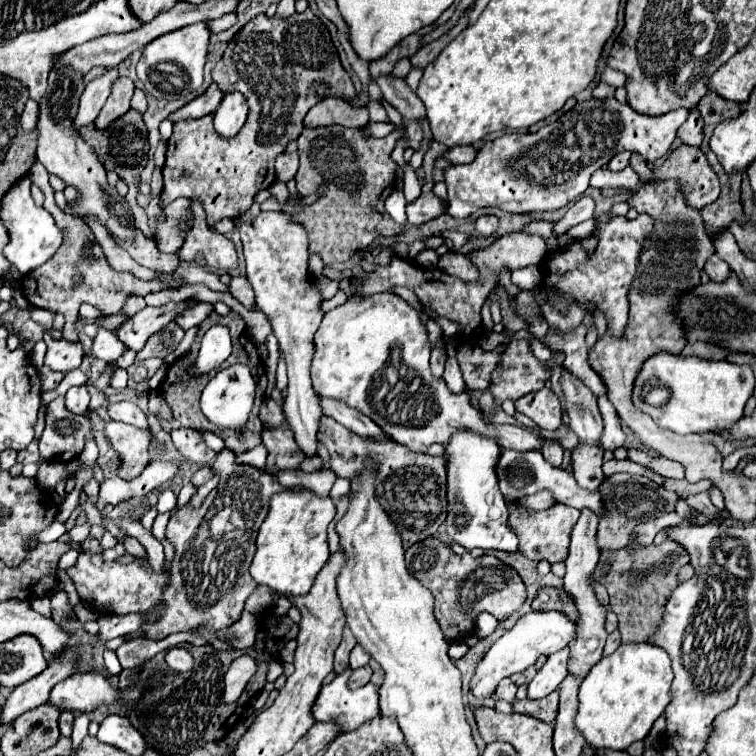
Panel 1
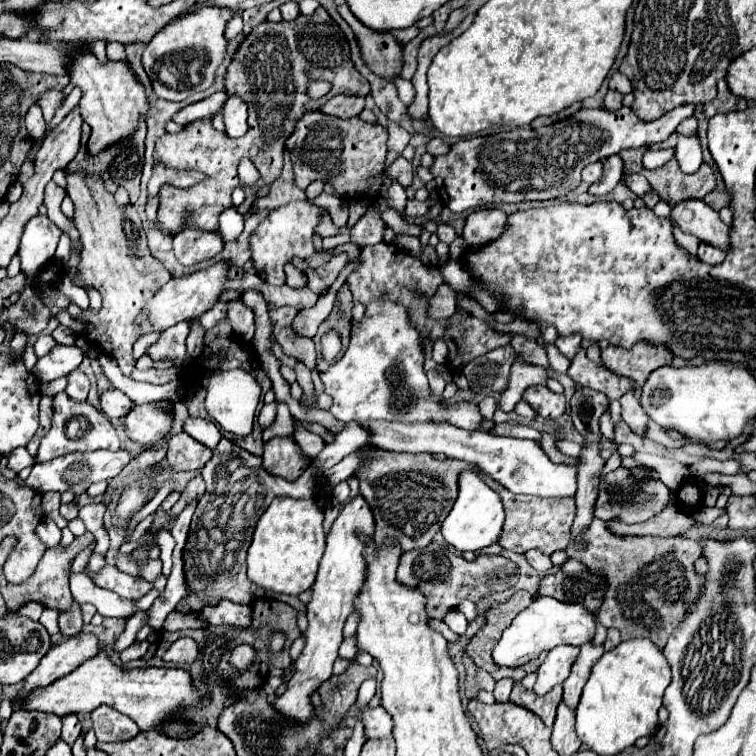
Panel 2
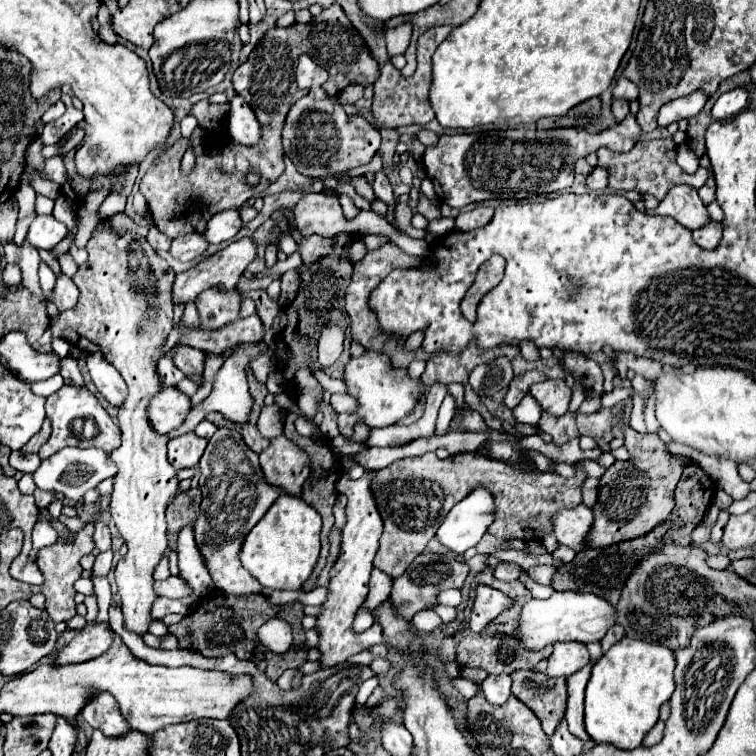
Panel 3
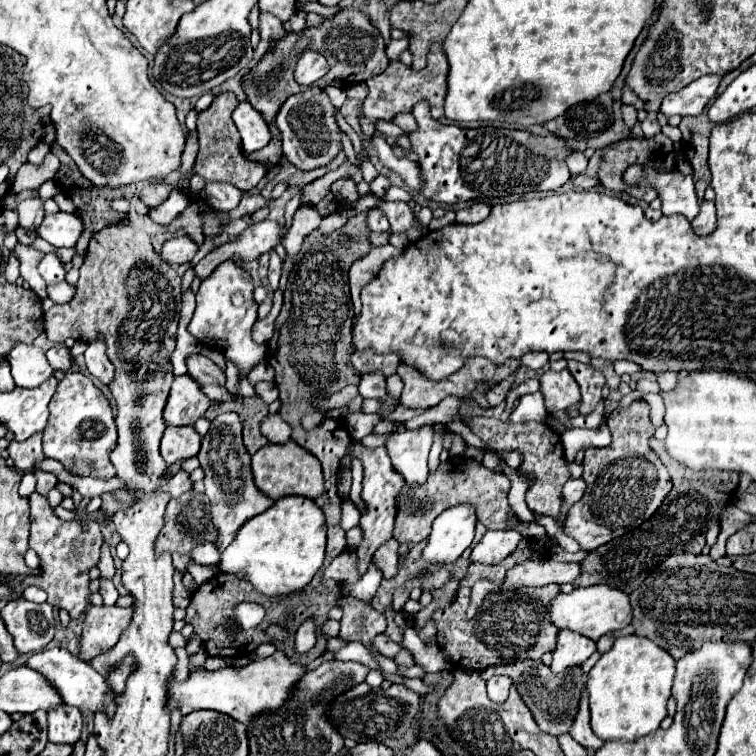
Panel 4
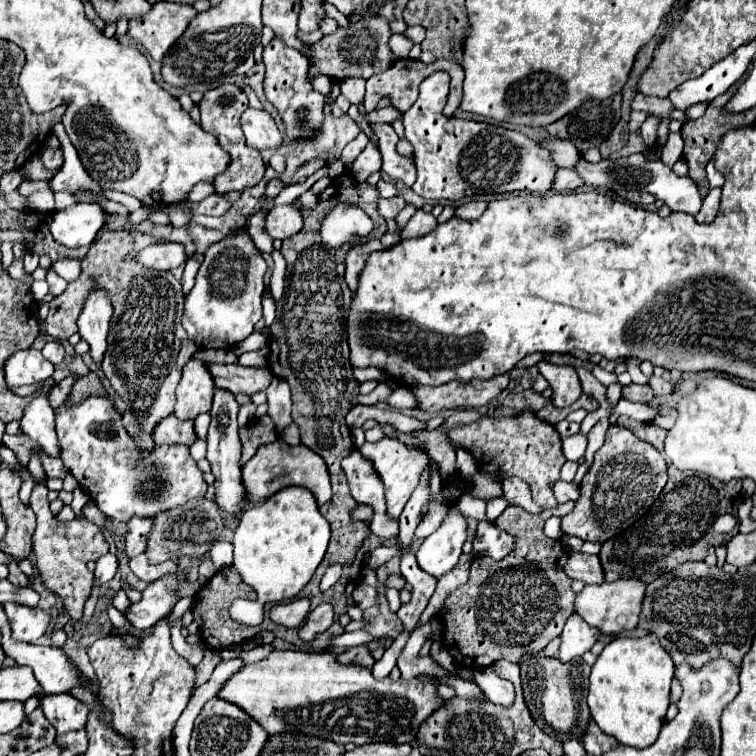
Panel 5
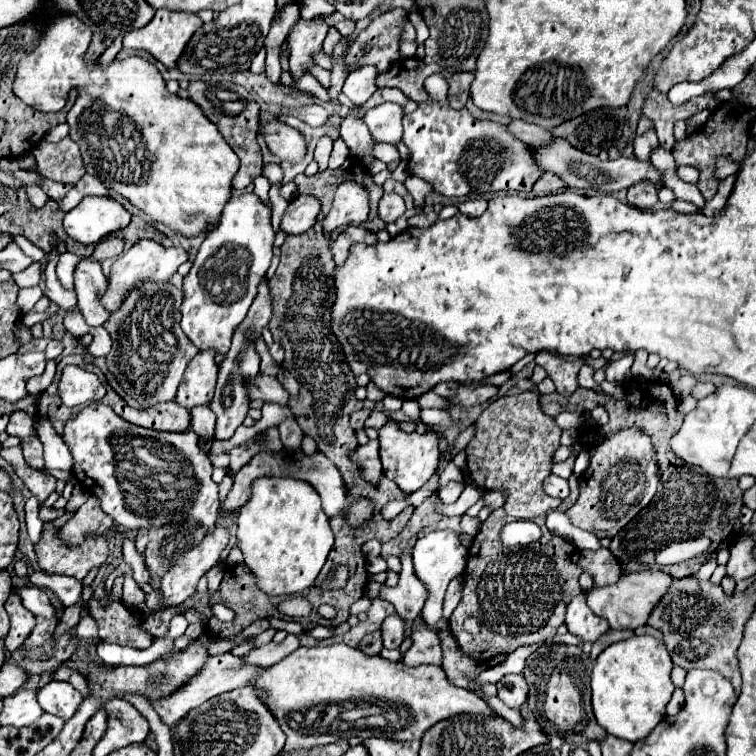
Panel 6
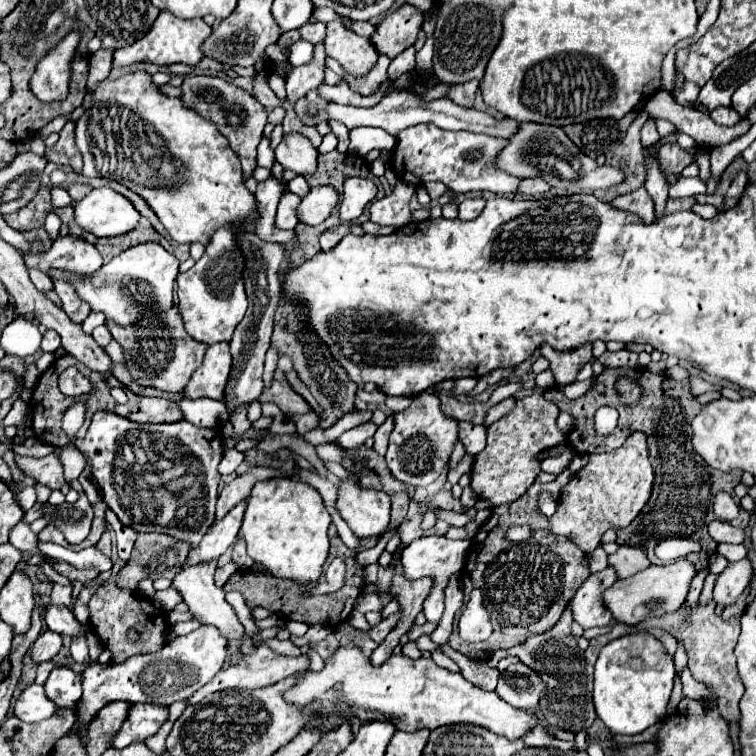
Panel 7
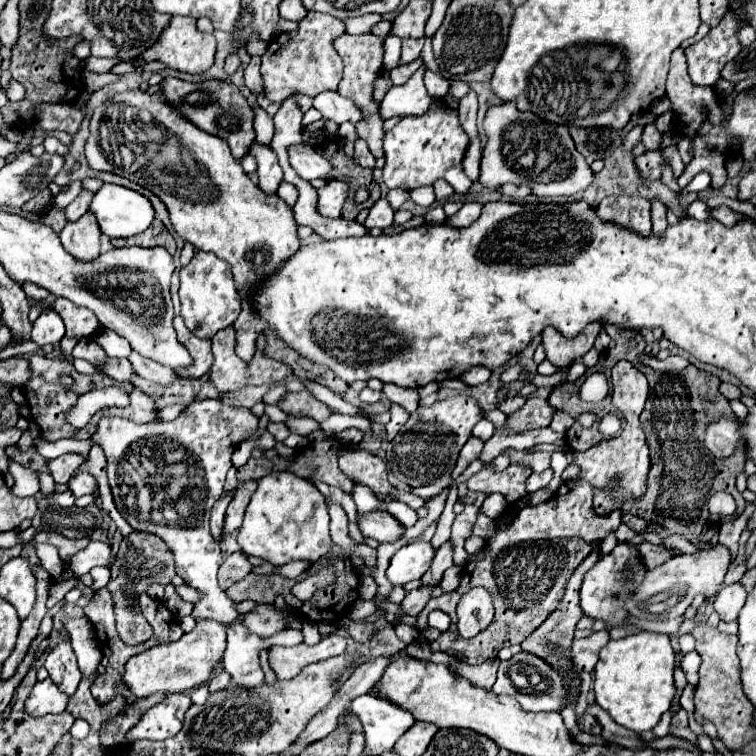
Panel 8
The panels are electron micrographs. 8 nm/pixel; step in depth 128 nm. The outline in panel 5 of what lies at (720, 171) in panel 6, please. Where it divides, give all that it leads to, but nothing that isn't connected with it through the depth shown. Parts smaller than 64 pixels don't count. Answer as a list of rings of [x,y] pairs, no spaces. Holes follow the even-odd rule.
[[[712,158],[706,166],[706,175],[709,180],[710,188],[722,187],[725,182],[724,176],[722,176],[722,174],[718,172],[714,166],[714,158]]]

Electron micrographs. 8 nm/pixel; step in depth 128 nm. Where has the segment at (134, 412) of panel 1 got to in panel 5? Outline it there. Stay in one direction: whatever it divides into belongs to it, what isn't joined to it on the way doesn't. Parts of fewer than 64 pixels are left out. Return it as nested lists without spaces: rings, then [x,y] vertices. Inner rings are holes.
[[[94,290],[78,318],[78,332],[80,336],[90,344],[90,354],[94,364],[100,368],[102,356],[106,348],[106,336],[108,336],[108,322],[112,318],[112,304],[104,290]],[[98,348],[98,350],[96,350]]]

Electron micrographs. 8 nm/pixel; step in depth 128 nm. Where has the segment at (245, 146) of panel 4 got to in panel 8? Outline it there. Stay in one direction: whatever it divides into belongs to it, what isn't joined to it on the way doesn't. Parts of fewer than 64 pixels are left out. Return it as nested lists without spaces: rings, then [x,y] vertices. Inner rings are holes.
[[[306,142],[300,144],[292,144],[288,148],[288,156],[290,156],[290,164],[292,168],[304,178],[304,180],[316,180],[316,178],[324,178],[332,166],[330,162],[312,146],[308,146]]]

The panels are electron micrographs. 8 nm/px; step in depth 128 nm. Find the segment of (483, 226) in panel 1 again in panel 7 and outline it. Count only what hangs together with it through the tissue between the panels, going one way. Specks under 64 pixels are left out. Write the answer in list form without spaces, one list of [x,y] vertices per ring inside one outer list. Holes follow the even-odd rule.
[[[468,198],[460,204],[460,212],[458,212],[458,218],[460,220],[474,220],[480,216],[480,212],[484,210],[484,204],[486,200],[484,198]]]

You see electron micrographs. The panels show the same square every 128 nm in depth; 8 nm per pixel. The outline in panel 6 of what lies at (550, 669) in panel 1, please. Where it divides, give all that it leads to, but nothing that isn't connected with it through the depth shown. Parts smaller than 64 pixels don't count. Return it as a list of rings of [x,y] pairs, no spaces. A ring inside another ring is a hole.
[[[584,592],[568,604],[566,626],[568,632],[578,636],[582,642],[596,642],[598,636],[608,632],[608,622],[592,616],[592,610],[584,604]]]

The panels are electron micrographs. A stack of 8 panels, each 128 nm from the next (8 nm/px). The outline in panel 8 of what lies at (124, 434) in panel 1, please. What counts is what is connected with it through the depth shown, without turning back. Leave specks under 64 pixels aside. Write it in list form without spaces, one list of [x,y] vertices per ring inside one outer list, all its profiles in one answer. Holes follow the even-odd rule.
[[[226,328],[224,332],[218,332],[214,338],[212,338],[212,354],[214,354],[214,362],[212,362],[212,368],[210,368],[210,382],[216,386],[216,390],[220,394],[228,394],[228,392],[234,392],[234,390],[240,390],[242,386],[248,386],[248,384],[254,384],[254,386],[260,386],[260,384],[278,384],[282,380],[286,380],[288,376],[292,376],[292,368],[288,368],[284,362],[278,362],[278,360],[272,360],[272,358],[264,358],[262,352],[256,354],[256,360],[252,360],[252,364],[244,364],[236,352],[234,352],[234,336],[232,336],[232,328]]]

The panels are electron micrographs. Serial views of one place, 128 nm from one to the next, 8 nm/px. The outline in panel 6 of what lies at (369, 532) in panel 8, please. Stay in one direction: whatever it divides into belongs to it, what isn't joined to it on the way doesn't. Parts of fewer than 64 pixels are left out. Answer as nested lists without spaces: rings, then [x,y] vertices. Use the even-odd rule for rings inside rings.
[[[286,450],[282,452],[260,452],[256,454],[244,468],[238,470],[238,474],[234,476],[234,486],[228,492],[226,500],[224,500],[224,510],[232,512],[242,508],[250,496],[252,496],[252,482],[262,478],[262,476],[290,476],[290,478],[300,478],[308,484],[314,486],[314,490],[320,494],[322,498],[322,510],[326,516],[338,516],[342,512],[346,512],[346,488],[344,482],[340,480],[340,472],[336,472],[336,466],[324,456],[324,454],[314,454],[314,456],[306,456],[298,450]],[[358,500],[358,504],[354,504],[352,508],[348,508],[346,516],[348,516],[348,522],[352,526],[360,526],[360,524],[366,524],[372,516],[372,504],[368,500]]]

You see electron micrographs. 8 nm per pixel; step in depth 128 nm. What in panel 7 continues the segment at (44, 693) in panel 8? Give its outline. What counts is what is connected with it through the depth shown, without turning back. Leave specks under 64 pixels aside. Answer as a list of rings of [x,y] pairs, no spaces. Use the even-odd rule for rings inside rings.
[[[32,684],[26,686],[12,704],[14,716],[24,722],[40,722],[56,712],[56,706],[44,696],[44,686]]]

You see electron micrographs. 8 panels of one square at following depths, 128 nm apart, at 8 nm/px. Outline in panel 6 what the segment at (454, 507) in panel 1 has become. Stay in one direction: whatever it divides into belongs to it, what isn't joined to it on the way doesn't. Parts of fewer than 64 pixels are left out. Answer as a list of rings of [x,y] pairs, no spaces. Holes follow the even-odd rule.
[[[434,530],[434,532],[428,532],[428,534],[424,534],[422,538],[416,540],[416,546],[414,546],[414,570],[416,570],[416,576],[430,590],[430,598],[428,598],[424,610],[422,610],[422,618],[426,620],[426,624],[430,626],[430,630],[436,636],[440,636],[440,632],[446,630],[446,626],[448,626],[448,622],[442,618],[444,592],[446,592],[450,580],[460,576],[462,570],[466,568],[466,556],[468,556],[468,550],[460,544],[458,534],[452,532],[452,530]]]

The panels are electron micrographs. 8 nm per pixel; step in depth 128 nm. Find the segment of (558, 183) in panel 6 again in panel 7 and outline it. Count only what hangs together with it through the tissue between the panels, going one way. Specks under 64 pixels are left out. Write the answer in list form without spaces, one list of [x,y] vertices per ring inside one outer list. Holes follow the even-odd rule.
[[[526,178],[526,180],[522,180],[522,184],[518,188],[518,194],[522,194],[522,196],[536,196],[536,194],[544,194],[548,190],[550,190],[550,186],[542,178]]]

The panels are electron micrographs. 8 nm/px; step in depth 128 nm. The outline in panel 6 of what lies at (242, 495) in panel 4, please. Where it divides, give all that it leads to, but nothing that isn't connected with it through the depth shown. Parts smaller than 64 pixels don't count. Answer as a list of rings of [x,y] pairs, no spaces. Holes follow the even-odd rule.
[[[264,280],[260,284],[260,292],[256,296],[256,300],[252,302],[252,308],[248,312],[248,316],[244,318],[244,324],[240,324],[240,328],[236,328],[236,336],[232,338],[232,348],[226,354],[226,360],[222,362],[220,370],[218,370],[218,384],[216,384],[216,394],[212,398],[212,402],[208,404],[212,408],[212,412],[216,414],[216,430],[214,430],[214,440],[228,440],[234,430],[244,422],[246,414],[248,414],[248,394],[244,392],[244,380],[252,378],[260,372],[260,356],[254,350],[254,342],[256,336],[262,332],[262,326],[266,326],[272,318],[272,306],[270,306],[270,292],[268,292],[268,280]]]

